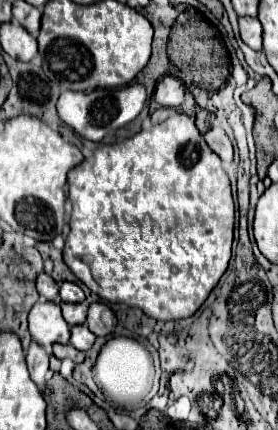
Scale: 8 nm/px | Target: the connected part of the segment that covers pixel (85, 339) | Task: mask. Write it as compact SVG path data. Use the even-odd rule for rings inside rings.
M75 325L71 327L71 345L79 351L91 349L95 343L95 335L87 329L87 325Z

